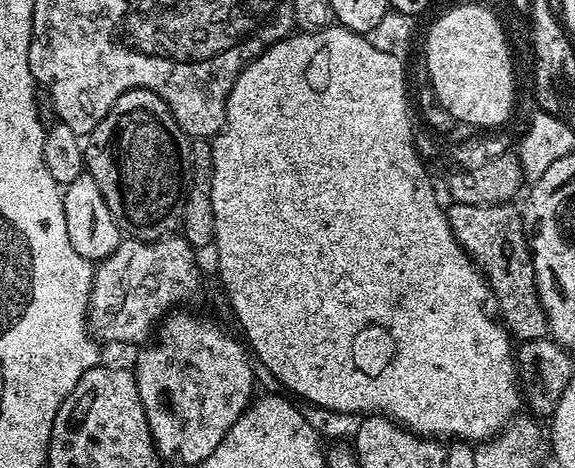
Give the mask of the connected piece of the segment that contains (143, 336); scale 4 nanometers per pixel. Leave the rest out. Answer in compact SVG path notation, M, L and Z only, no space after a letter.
M183 237L151 241L121 238L118 249L99 260L92 273L92 292L88 298L91 334L108 343L147 344L165 315L199 293L200 267L196 255Z

